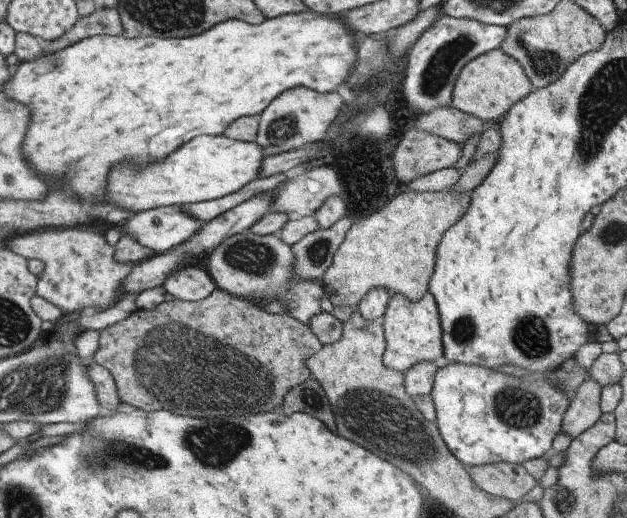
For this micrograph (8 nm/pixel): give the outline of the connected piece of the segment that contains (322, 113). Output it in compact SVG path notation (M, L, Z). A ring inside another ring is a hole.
M305 86L291 88L280 94L280 98L272 100L270 106L264 110L255 141L265 148L267 156L279 155L322 141L330 133L331 124L339 116L343 104L342 98L334 91L321 93Z

